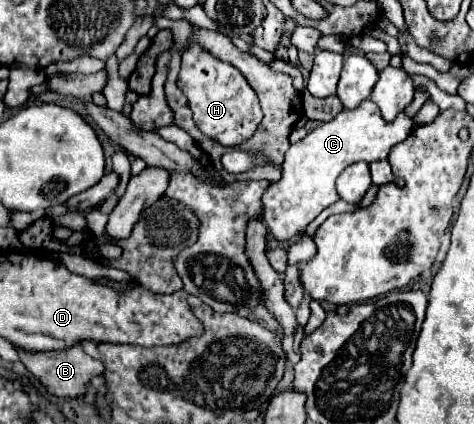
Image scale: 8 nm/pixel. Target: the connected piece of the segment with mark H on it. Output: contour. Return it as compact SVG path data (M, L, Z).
M191 46L183 52L177 86L187 96L199 130L221 146L233 148L243 144L253 136L257 124L263 118L257 94L251 90L243 74L231 64L213 58L199 46Z

